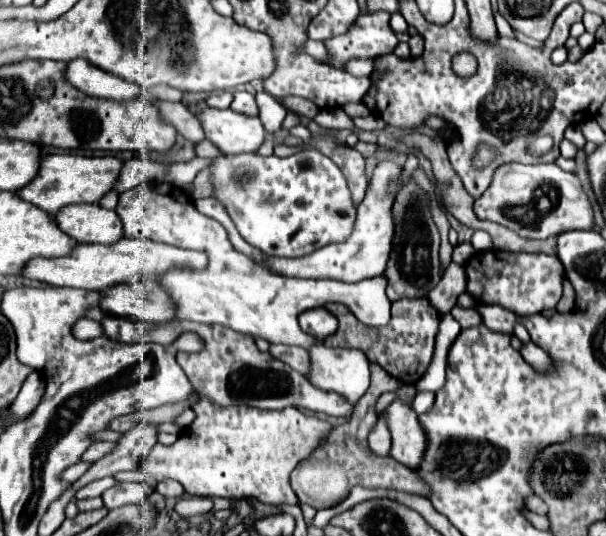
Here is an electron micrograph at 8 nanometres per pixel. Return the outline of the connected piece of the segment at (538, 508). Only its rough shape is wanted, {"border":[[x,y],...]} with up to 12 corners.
{"border":[[535,494],[525,498],[527,509],[546,516],[548,507]]}

